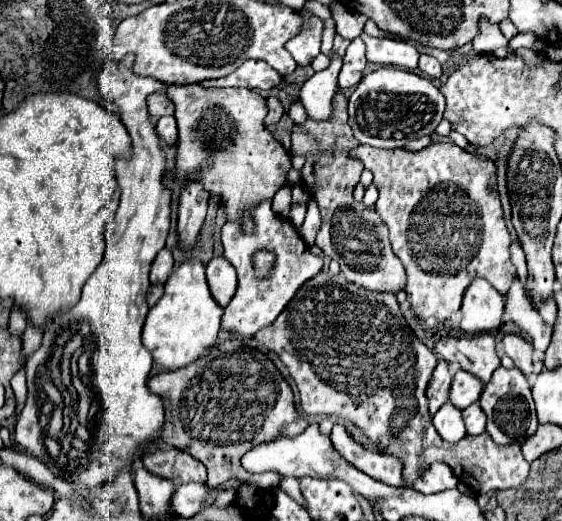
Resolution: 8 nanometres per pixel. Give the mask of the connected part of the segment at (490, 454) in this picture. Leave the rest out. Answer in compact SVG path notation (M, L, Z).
M321 271L299 289L299 293L281 311L273 325L257 331L255 339L269 351L275 351L287 365L291 377L297 383L297 389L301 393L301 407L307 415L335 416L355 423L363 429L365 435L369 435L369 439L373 439L373 443L379 445L383 453L403 459L403 475L407 481L415 481L419 473L435 461L447 463L457 477L465 473L465 479L473 479L477 493L519 487L527 479L529 463L523 459L523 453L515 443L505 447L497 445L487 433L481 433L479 437L467 435L461 439L461 443L455 445L439 437L431 423L425 397L425 387L433 375L437 359L433 351L427 349L417 335L413 335L411 327L399 311L399 303L393 293L381 293L379 299L373 291L347 283L347 279L343 279L343 273L331 275L327 271Z

